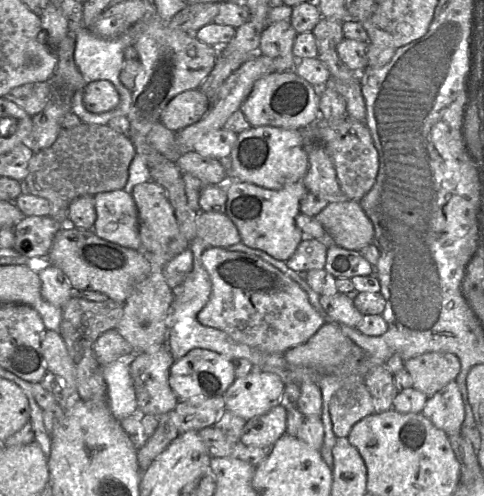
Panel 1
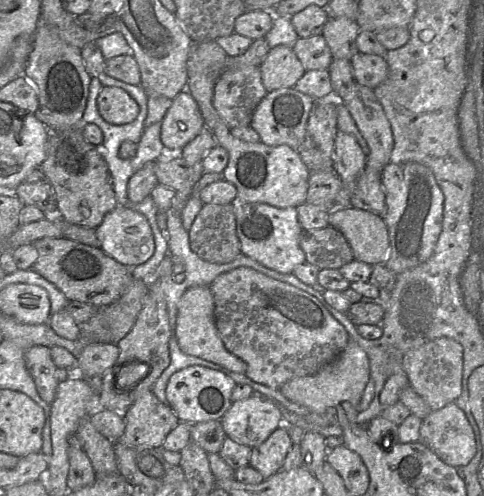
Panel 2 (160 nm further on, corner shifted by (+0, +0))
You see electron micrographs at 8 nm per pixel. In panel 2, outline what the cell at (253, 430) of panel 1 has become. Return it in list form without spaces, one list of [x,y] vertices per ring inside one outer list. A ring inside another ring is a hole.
[[[282,424],[266,441],[251,449],[250,466],[264,479],[270,478],[282,469],[291,445],[287,426]]]

